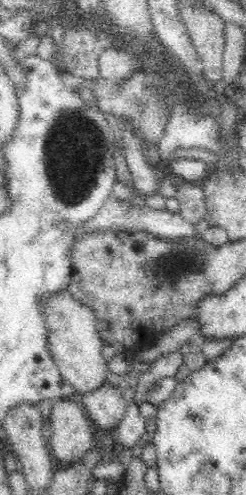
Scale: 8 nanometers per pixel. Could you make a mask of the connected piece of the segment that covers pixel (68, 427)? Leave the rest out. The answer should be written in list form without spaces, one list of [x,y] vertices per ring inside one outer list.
[[[72,398],[55,400],[48,419],[52,457],[65,467],[80,462],[93,443],[93,430],[85,410]]]

